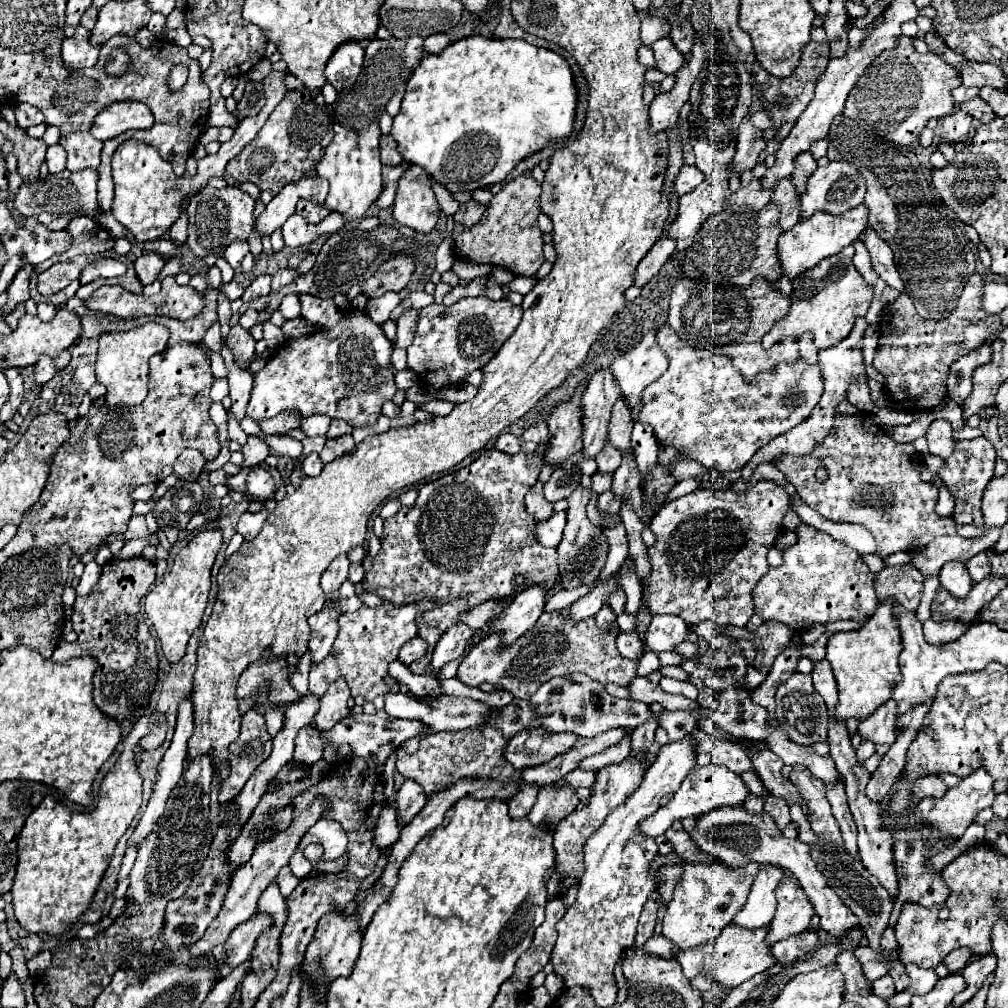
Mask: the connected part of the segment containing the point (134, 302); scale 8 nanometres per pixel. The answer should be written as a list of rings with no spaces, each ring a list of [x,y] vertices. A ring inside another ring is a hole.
[[[167,276],[161,282],[161,292],[155,296],[135,296],[127,290],[123,290],[121,286],[101,286],[99,290],[93,292],[93,296],[89,300],[85,300],[85,306],[97,312],[105,312],[105,314],[113,314],[117,318],[137,318],[137,316],[167,316],[167,318],[175,318],[175,320],[189,320],[195,318],[203,306],[205,306],[205,296],[201,292],[197,292],[191,286],[179,286],[173,276]]]

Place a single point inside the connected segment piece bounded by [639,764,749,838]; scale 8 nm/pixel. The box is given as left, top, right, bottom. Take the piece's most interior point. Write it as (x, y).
(712, 786)

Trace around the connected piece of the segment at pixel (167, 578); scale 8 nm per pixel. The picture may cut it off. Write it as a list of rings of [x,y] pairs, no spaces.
[[[217,528],[201,530],[187,546],[179,550],[171,570],[163,576],[163,580],[155,582],[143,598],[145,614],[153,622],[157,638],[161,640],[163,654],[167,656],[169,662],[179,662],[183,658],[191,634],[201,624],[211,588],[211,566],[215,562],[219,548],[221,548],[221,530]]]

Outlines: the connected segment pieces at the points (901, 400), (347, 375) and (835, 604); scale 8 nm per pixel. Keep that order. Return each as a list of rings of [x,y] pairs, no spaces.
[[[977,272],[977,276],[969,276],[955,310],[941,320],[927,320],[917,316],[917,308],[913,308],[913,300],[907,294],[901,294],[893,304],[883,308],[879,324],[881,338],[873,366],[883,374],[885,390],[895,406],[911,412],[933,410],[939,406],[947,396],[945,380],[951,372],[951,364],[973,348],[981,346],[991,334],[999,330],[1001,320],[981,312],[983,286],[985,282],[981,272]]]
[[[299,294],[299,300],[301,316],[317,330],[309,336],[285,340],[253,376],[247,416],[261,422],[289,410],[301,416],[327,414],[349,422],[353,428],[377,424],[383,402],[397,392],[395,370],[389,368],[393,342],[361,310],[341,310],[333,298],[323,300],[311,294]]]
[[[807,524],[797,528],[797,536],[797,544],[783,552],[783,564],[779,568],[769,568],[753,590],[755,614],[763,620],[779,620],[795,632],[835,620],[865,624],[879,600],[873,594],[871,570],[861,562],[861,556]]]

